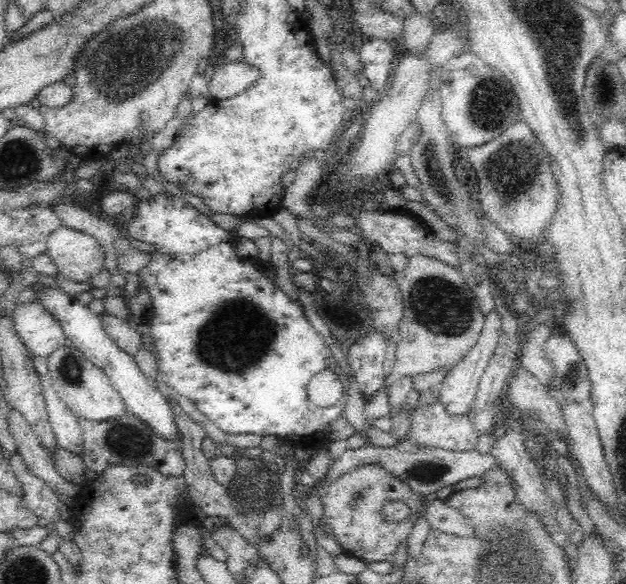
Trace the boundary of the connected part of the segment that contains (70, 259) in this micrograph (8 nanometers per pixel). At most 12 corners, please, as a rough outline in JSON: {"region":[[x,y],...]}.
{"region":[[62,225],[46,252],[61,275],[88,282],[105,263],[97,239]]}

